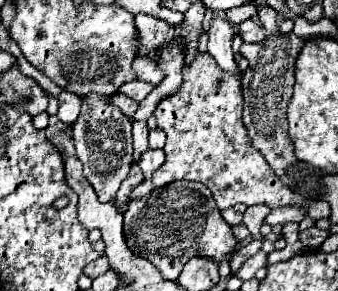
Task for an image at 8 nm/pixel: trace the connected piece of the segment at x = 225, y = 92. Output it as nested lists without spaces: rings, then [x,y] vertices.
[[[198,54],[194,64],[184,66],[184,84],[178,94],[164,98],[156,112],[158,128],[166,132],[166,162],[152,174],[154,188],[162,188],[172,180],[194,180],[202,182],[212,190],[212,196],[218,204],[218,210],[226,210],[236,204],[266,204],[270,208],[292,204],[290,188],[286,188],[278,176],[272,172],[264,156],[252,146],[246,126],[242,122],[242,82],[234,78],[234,74],[226,74],[226,70],[218,70],[218,64],[210,54]]]

